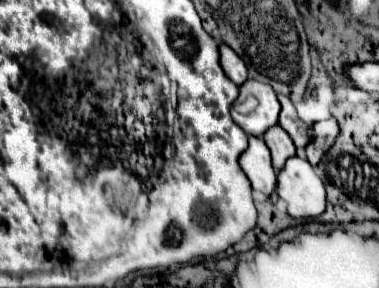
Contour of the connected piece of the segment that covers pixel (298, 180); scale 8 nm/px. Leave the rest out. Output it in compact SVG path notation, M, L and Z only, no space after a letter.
M305 157L287 159L283 171L277 175L277 195L287 203L287 211L295 219L311 219L325 211L325 185Z

